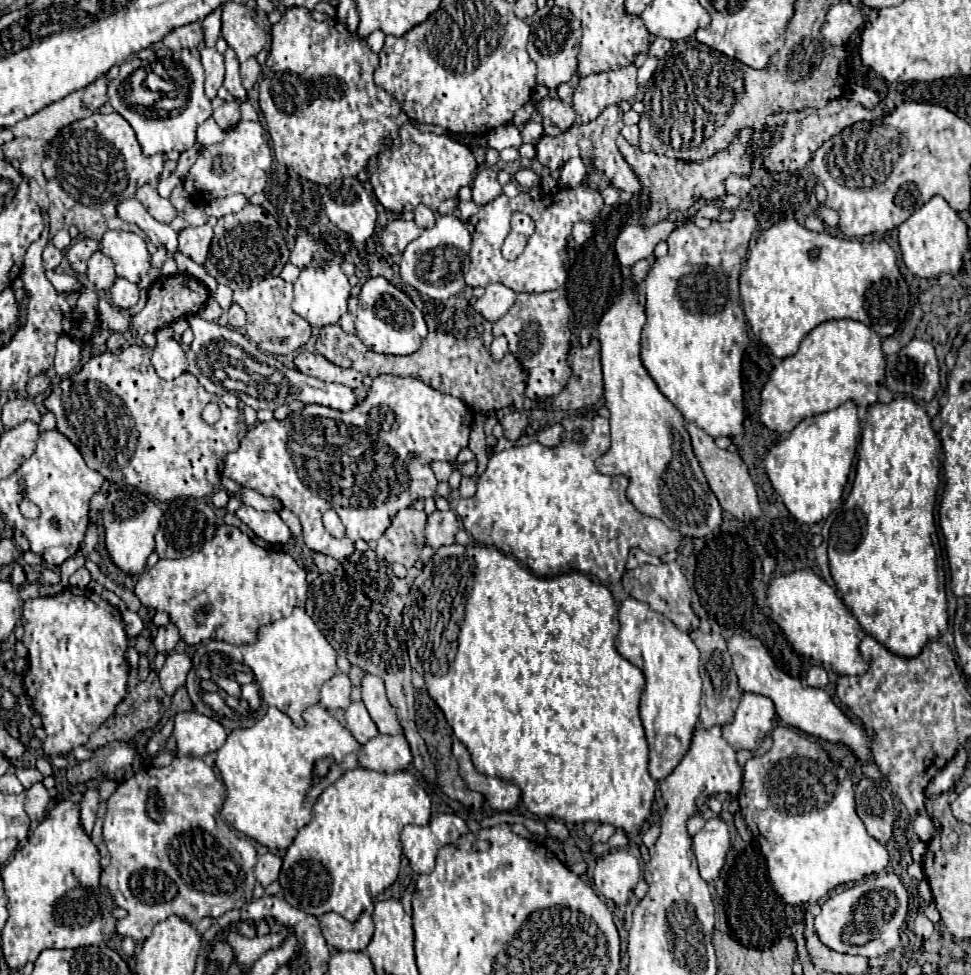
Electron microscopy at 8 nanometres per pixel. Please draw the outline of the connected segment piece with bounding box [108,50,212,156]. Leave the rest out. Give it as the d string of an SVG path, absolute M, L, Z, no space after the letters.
M182 50L180 52L180 60L178 60L178 66L182 70L182 82L192 82L192 92L186 100L186 106L180 110L180 112L172 112L166 120L162 120L160 116L152 118L150 116L144 116L132 108L128 108L128 104L124 100L120 100L120 92L116 90L120 86L120 78L116 82L112 82L112 86L108 88L108 102L112 104L112 108L124 118L128 120L128 124L134 128L136 132L136 138L142 146L142 152L144 156L152 156L152 154L168 154L172 150L176 152L184 152L188 148L192 148L196 144L196 128L212 116L212 106L210 106L210 100L204 96L204 70L202 70L202 64L200 64L200 58L192 56L190 50Z

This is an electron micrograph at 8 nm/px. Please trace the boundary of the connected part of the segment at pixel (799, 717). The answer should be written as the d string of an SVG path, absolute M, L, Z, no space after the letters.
M732 636L728 640L728 650L732 654L732 662L734 662L734 670L736 670L740 688L744 692L754 692L754 694L762 694L762 696L772 698L772 702L776 706L776 714L782 722L786 722L806 734L812 734L816 738L830 740L830 742L842 742L842 744L850 746L860 760L868 760L868 756L870 756L868 732L864 728L856 726L852 720L848 720L834 706L834 702L826 690L802 686L798 678L792 678L792 676L784 674L782 670L778 670L774 660L770 658L770 654L766 652L766 648L762 646L762 642L758 638Z

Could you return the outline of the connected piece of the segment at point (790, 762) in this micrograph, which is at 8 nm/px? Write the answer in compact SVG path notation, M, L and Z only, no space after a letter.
M774 728L772 740L774 744L764 756L750 758L744 764L738 800L746 824L756 834L754 840L760 844L760 850L766 856L768 876L774 890L788 904L816 904L840 884L856 882L882 872L890 860L888 850L866 832L864 822L858 818L854 806L854 784L848 770L832 762L820 742L800 734L794 728Z

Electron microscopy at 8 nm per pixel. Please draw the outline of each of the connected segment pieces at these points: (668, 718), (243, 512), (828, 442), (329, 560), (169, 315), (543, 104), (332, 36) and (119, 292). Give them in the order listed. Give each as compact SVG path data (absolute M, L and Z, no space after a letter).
M626 598L618 612L620 632L616 636L618 652L644 672L646 686L640 696L640 718L644 724L650 764L648 772L654 780L666 778L690 748L692 732L700 714L700 652L690 636L678 630L666 616L652 612L644 602Z
M242 506L236 516L248 524L256 536L264 538L270 544L282 544L290 538L288 526L280 520L278 512L258 512L250 506Z
M846 402L830 412L804 419L786 440L768 452L764 460L768 478L796 520L816 524L826 520L842 504L842 492L858 448L858 434L860 420L856 406Z
M316 554L314 556L314 564L318 566L320 572L334 572L339 562L334 560L332 556L326 556L326 554Z
M174 274L174 276L158 278L148 290L148 302L144 310L132 318L132 328L138 332L138 336L144 336L146 332L156 332L160 328L168 328L180 318L190 318L198 314L198 310L206 304L206 300L208 300L206 286L192 276Z
M544 98L544 100L540 100L540 102L536 102L536 110L542 114L542 116L546 116L546 118L550 118L554 124L568 124L570 122L570 126L572 126L572 122L574 122L574 108L570 106L564 106L564 102L562 100L552 100L552 98Z
M288 8L280 22L272 26L272 48L260 82L260 110L272 138L276 160L302 178L328 186L336 178L356 178L370 158L386 148L398 146L396 116L400 114L400 104L392 94L374 84L372 74L376 66L378 54L366 46L364 38L348 32L342 22L334 18L316 22L304 8Z
M118 278L114 282L114 286L110 288L110 298L112 298L112 304L118 306L118 308L132 308L136 302L138 302L138 286L124 280L124 278Z

